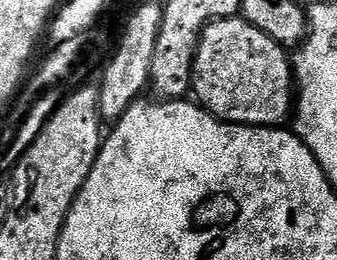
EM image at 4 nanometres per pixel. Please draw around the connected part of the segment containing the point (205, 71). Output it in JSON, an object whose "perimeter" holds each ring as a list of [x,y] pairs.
{"perimeter":[[[241,16],[211,21],[202,31],[198,42],[198,54],[194,57],[192,93],[197,104],[221,121],[229,121],[232,125],[281,126],[285,122],[282,120],[286,116],[286,120],[291,116],[296,105],[296,82],[291,54],[268,34],[258,30],[252,22],[246,21]]]}

